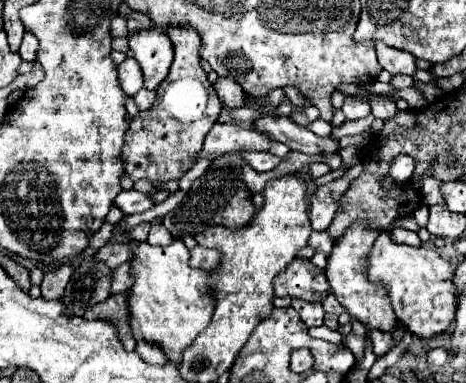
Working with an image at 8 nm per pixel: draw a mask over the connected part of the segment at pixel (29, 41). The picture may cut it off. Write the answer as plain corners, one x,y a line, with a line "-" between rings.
26,30
18,54
20,54
22,60
26,60
26,62
34,62
34,60
36,60
36,52
38,52
38,40
36,40
36,36
34,36
30,30

